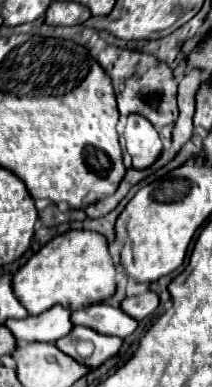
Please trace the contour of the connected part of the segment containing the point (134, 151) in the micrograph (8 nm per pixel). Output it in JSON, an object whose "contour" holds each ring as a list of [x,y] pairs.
{"contour":[[[127,115],[123,137],[127,141],[127,153],[131,155],[135,169],[147,169],[163,151],[159,133],[143,115]]]}

